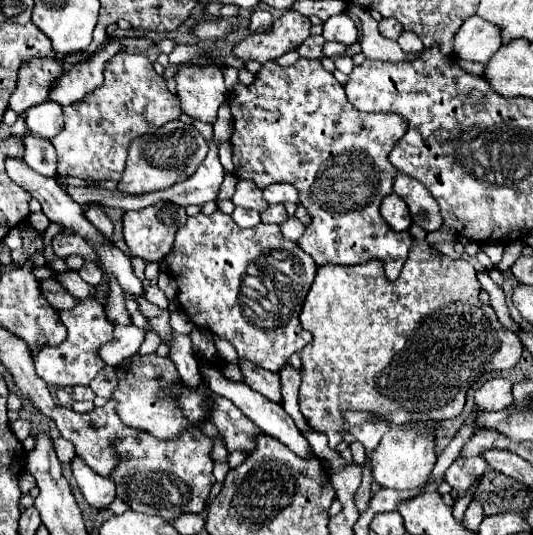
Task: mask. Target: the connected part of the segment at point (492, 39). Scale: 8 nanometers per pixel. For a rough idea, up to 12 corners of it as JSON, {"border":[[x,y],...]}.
{"border":[[471,16],[455,36],[455,56],[487,62],[501,46],[495,24]]}

